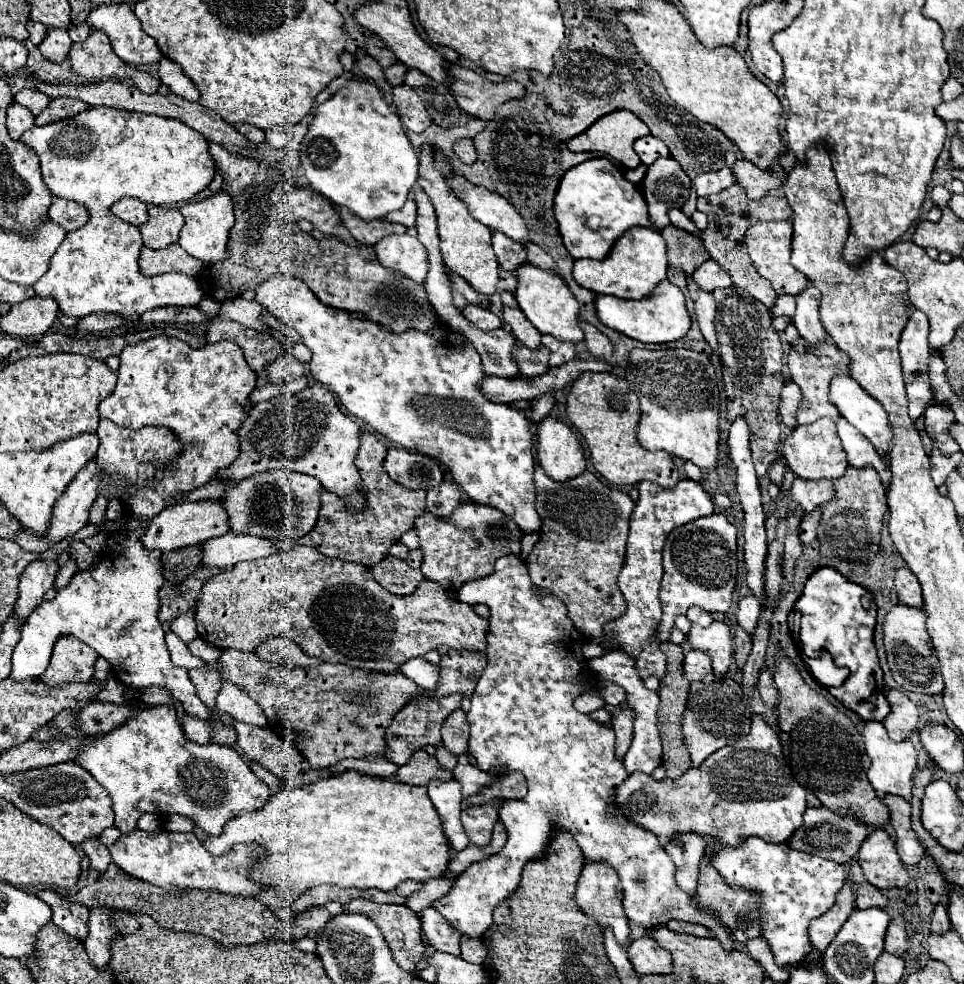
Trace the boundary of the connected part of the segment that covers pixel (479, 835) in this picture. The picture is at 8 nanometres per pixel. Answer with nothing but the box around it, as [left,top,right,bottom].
[462,800,502,846]

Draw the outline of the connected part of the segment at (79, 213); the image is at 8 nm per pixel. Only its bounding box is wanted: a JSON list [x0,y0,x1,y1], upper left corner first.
[48,198,88,232]

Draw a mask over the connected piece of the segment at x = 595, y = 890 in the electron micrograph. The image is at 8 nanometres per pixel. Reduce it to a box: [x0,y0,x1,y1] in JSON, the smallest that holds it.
[576,862,628,944]

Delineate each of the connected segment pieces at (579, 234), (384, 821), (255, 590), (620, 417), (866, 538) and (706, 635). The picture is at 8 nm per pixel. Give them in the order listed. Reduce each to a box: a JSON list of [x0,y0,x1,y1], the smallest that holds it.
[[554,158,660,258],[194,770,450,892],[196,546,488,670],[566,374,680,488],[818,466,886,562],[688,622,734,674]]

